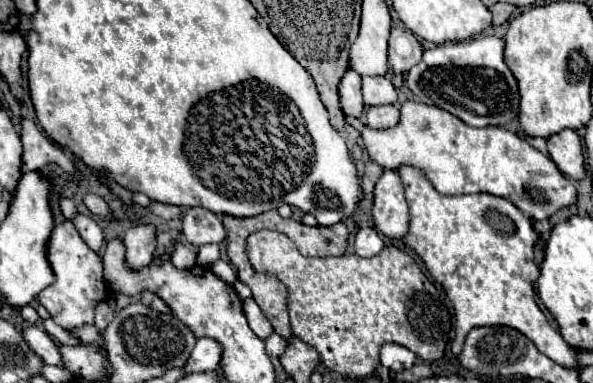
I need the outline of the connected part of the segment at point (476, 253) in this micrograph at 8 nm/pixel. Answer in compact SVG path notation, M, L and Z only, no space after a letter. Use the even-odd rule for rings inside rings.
M400 166L400 176L408 194L410 232L404 244L416 250L426 262L432 278L442 284L456 312L456 338L452 352L458 356L466 336L476 326L508 326L528 336L536 348L562 366L576 366L574 350L548 324L536 304L534 282L538 266L534 264L534 242L538 238L534 222L526 218L508 198L492 194L446 196L440 194L416 166Z

